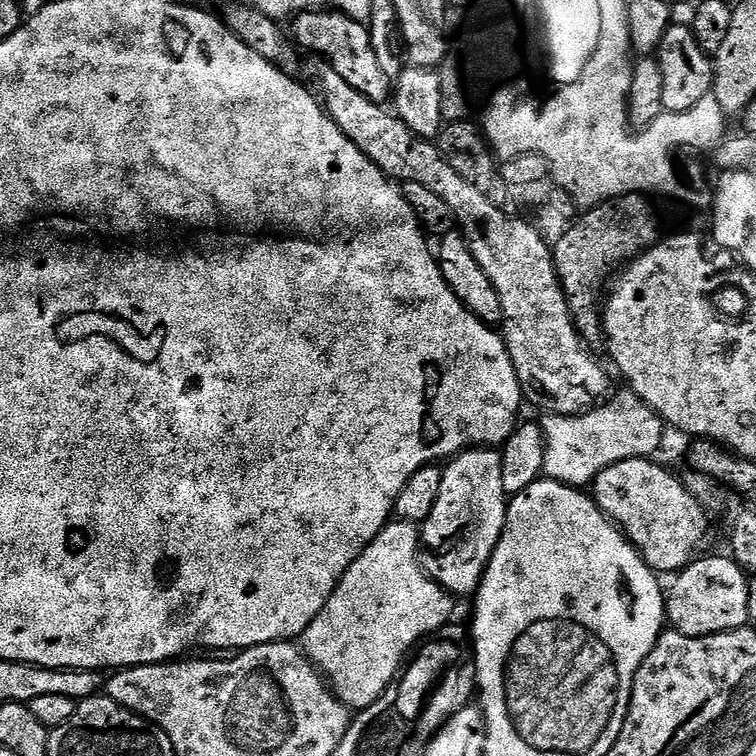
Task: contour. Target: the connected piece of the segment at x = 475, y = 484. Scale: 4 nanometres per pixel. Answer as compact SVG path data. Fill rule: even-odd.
M472 446L447 461L442 478L442 490L438 490L438 502L430 510L428 519L422 524L422 544L434 555L426 560L426 571L433 580L457 597L475 593L480 579L488 568L490 558L500 541L504 523L508 517L508 501L502 486L502 458L500 452L488 446Z

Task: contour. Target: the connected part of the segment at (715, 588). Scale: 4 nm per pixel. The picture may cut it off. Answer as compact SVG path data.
M725 556L697 558L673 579L677 580L666 592L666 620L675 631L687 636L709 636L749 623L749 577L735 559Z

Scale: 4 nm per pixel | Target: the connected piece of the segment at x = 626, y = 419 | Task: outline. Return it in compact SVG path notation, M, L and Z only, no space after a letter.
M628 390L614 396L595 408L589 408L587 412L581 412L579 416L548 414L543 417L542 427L546 438L544 476L547 479L580 490L591 485L598 474L602 474L602 470L614 462L657 455L655 452L659 450L666 431L659 414L635 391Z

